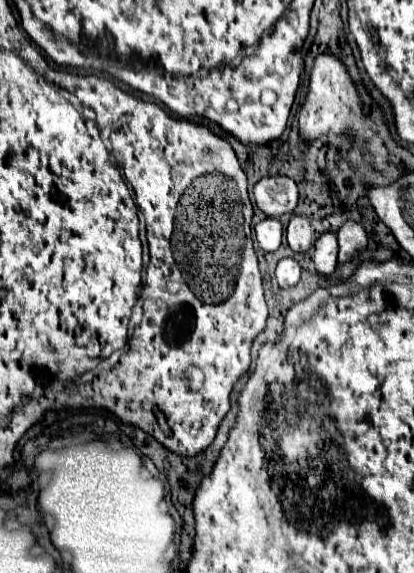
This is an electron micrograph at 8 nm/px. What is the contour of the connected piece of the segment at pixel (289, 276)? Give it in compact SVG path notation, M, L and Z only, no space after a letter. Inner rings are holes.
M286 257L286 259L280 259L278 267L276 267L276 279L278 279L278 285L280 287L294 287L298 281L300 281L300 265L296 259L292 257Z

